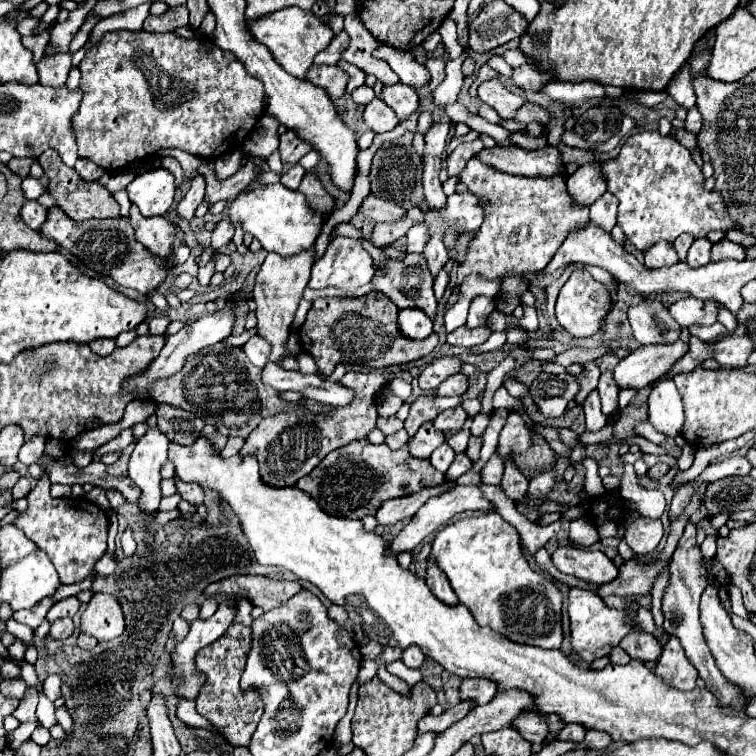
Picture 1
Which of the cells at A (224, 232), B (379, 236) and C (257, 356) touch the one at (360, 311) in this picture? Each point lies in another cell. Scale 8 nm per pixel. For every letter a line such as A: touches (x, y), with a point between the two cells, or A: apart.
A: apart
B: apart
C: apart

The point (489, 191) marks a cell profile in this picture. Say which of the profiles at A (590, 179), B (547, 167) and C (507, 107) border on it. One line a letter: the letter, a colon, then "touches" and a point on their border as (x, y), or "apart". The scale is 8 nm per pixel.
A: touches (570, 196)
B: touches (514, 173)
C: apart

